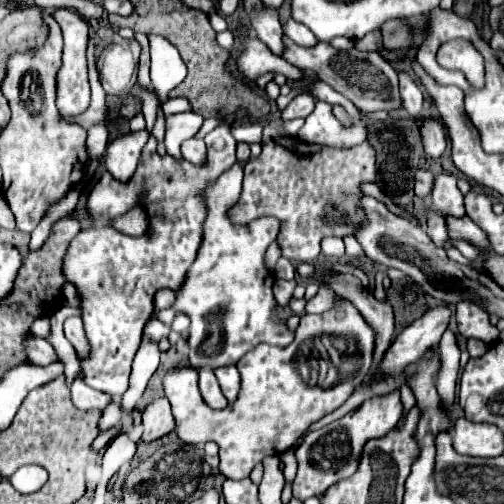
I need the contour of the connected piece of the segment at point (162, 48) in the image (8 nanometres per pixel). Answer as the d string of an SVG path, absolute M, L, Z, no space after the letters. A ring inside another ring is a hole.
M148 36L148 40L152 54L150 78L162 100L168 100L168 90L172 90L172 86L178 86L186 78L186 64L182 62L178 50L166 38Z

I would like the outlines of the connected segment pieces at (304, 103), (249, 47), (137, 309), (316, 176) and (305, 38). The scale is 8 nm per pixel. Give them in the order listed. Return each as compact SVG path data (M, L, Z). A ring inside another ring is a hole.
M300 94L296 96L284 110L282 110L282 120L294 120L294 118L308 118L316 106L316 98L310 94Z
M240 30L246 40L246 50L240 54L238 58L238 66L240 70L250 78L250 80L256 80L260 74L268 72L268 70L274 70L274 72L280 72L284 74L288 80L302 80L302 70L298 70L296 66L292 66L290 62L286 62L284 58L272 54L268 50L268 46L264 46L264 42L260 42L258 38L248 38L248 32L246 30Z
M228 124L216 126L206 136L206 146L208 146L208 162L204 166L192 166L186 160L176 162L170 156L160 158L156 154L156 140L152 138L144 148L136 176L132 176L130 182L126 182L126 184L118 182L110 174L104 174L100 178L100 182L96 184L96 188L92 190L92 196L90 196L92 204L88 202L88 208L90 208L92 218L96 222L90 230L80 232L72 240L72 246L68 248L68 254L64 260L64 274L66 274L68 282L72 282L82 296L80 306L84 312L84 328L86 328L86 336L88 336L90 346L92 346L90 356L86 360L82 360L84 380L92 388L102 390L110 396L122 396L128 390L132 360L134 360L134 354L140 346L142 330L144 330L144 326L150 320L152 310L154 310L154 292L160 288L180 288L184 278L186 278L188 268L196 260L196 252L198 252L196 248L200 246L202 226L204 226L204 218L208 214L208 208L204 206L204 200L202 200L202 192L206 190L206 186L210 182L216 182L216 178L226 168L236 164L236 140L232 138ZM140 196L144 196L142 208L150 216L152 236L134 238L134 236L126 236L126 234L120 234L118 230L110 228L108 222L112 218L128 212L130 208L138 206Z
M272 120L264 126L262 136L262 154L258 158L250 158L244 166L244 190L240 196L240 202L232 208L232 220L238 224L248 224L254 218L260 216L276 216L282 226L278 234L278 242L282 248L282 256L288 260L300 262L312 262L320 254L320 242L326 236L354 236L356 228L360 228L364 210L360 206L362 200L362 182L374 182L376 180L376 150L370 142L362 142L352 148L332 148L324 144L312 144L298 136L286 134L282 128L282 120Z
M288 20L288 22L286 22L284 34L286 34L292 42L296 42L296 44L300 44L300 46L314 46L314 44L316 44L316 36L314 36L308 28L304 28L300 22L294 22L294 20Z

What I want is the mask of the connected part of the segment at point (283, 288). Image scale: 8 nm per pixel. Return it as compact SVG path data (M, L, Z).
M279 278L275 279L273 292L278 305L289 305L290 299L293 297L293 290L296 287L295 285L295 280L287 281Z

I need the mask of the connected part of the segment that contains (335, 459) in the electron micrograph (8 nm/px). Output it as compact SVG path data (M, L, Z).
M392 392L382 398L370 398L354 412L348 412L344 418L310 432L304 444L296 450L298 474L294 478L294 498L306 500L312 496L324 496L328 486L334 486L336 482L350 478L360 462L364 442L386 436L396 426L400 416L402 416L400 394Z

